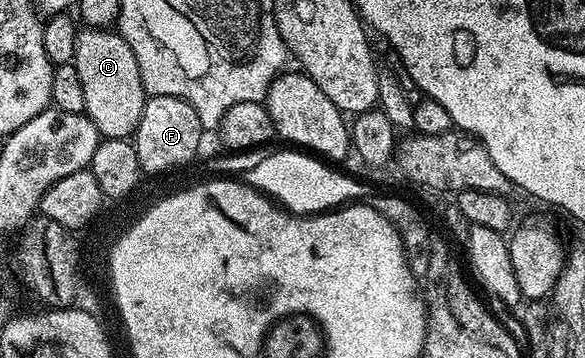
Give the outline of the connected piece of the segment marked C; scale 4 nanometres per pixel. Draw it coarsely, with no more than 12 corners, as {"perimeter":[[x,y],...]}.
{"perimeter":[[79,29],[73,64],[99,135],[130,138],[148,95],[121,33]]}

